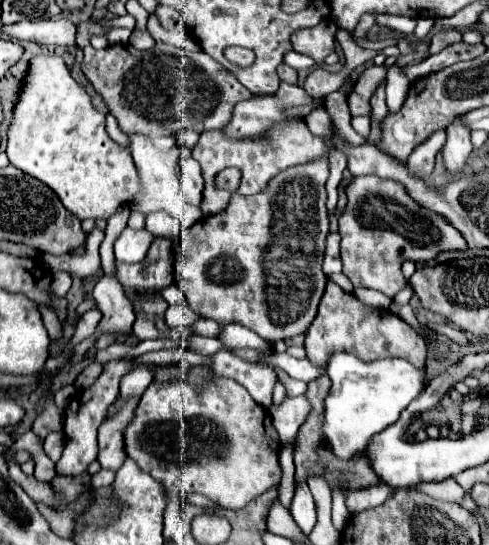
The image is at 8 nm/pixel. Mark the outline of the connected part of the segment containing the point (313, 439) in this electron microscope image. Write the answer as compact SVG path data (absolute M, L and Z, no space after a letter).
M327 376L323 378L317 378L313 382L309 382L309 390L307 390L307 398L313 406L311 414L309 414L309 420L307 424L301 426L299 434L297 434L297 448L295 448L295 488L303 482L307 482L309 478L309 472L317 472L327 484L331 490L335 488L341 488L345 492L345 496L351 492L351 490L363 490L363 488L371 488L371 486L379 486L381 480L377 480L377 474L373 472L373 466L369 464L369 458L365 458L365 452L359 452L357 456L349 458L349 460L337 460L333 456L333 450L329 448L329 442L325 440L325 434L321 432L321 420L323 420L323 400L325 396L329 394L329 388L331 388L331 380Z

